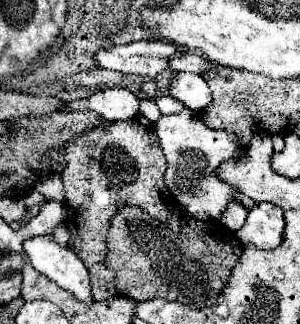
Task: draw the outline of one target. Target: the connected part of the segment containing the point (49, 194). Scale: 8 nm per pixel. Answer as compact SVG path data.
M50 175L42 181L38 181L34 185L36 191L40 191L48 201L58 201L62 203L62 197L66 197L66 193L62 193L62 179L58 175Z

